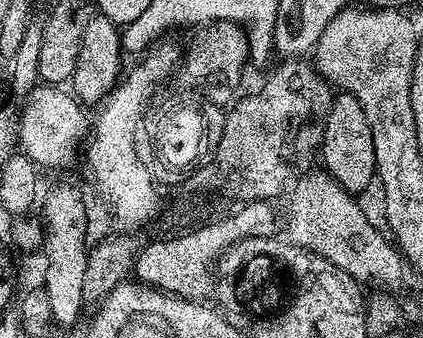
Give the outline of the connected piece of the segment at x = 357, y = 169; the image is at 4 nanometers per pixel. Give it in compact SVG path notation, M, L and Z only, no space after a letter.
M341 91L333 95L318 156L319 159L324 159L323 171L337 180L347 192L361 194L360 192L366 191L371 184L373 187L376 180L376 163L370 122L366 122L366 113L358 103L358 98L348 92Z

